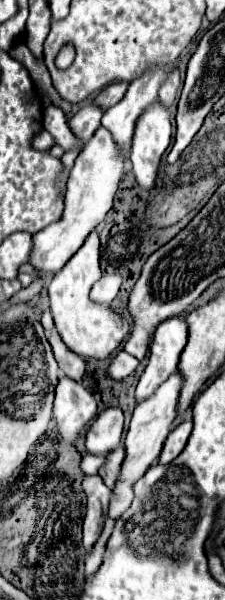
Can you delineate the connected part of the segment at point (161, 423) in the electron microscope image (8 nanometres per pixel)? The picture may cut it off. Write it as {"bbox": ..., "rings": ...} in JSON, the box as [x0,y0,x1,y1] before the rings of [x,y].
{"bbox":[86,373,182,575],"rings":[[[174,373],[166,383],[162,383],[162,387],[150,397],[146,399],[144,403],[138,403],[136,409],[134,409],[134,415],[132,415],[132,421],[130,421],[130,427],[128,427],[128,433],[126,433],[126,439],[124,439],[124,451],[126,451],[126,457],[122,461],[122,467],[120,467],[120,477],[114,485],[114,491],[112,491],[112,497],[110,497],[110,505],[108,505],[108,519],[104,523],[104,529],[102,529],[102,535],[98,537],[98,541],[94,543],[94,547],[90,549],[90,553],[86,555],[86,575],[92,575],[92,571],[96,571],[96,567],[100,567],[102,563],[102,555],[104,555],[104,547],[106,547],[106,541],[112,533],[112,527],[114,527],[114,519],[120,517],[132,503],[134,499],[134,483],[148,471],[148,467],[158,459],[160,451],[162,451],[162,445],[170,433],[170,425],[176,417],[176,403],[178,403],[178,395],[180,395],[180,387],[182,387],[182,379],[180,379],[180,373]]]}

